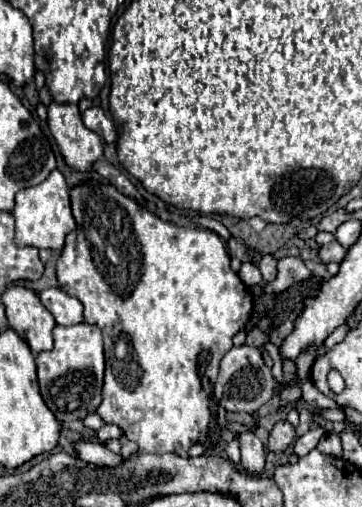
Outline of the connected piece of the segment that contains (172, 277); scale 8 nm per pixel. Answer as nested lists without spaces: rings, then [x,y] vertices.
[[[93,181],[71,189],[71,207],[73,207],[73,217],[77,221],[77,229],[73,233],[69,233],[67,239],[65,239],[63,253],[57,261],[57,279],[59,279],[61,289],[67,295],[77,297],[83,303],[85,323],[97,325],[103,331],[103,339],[105,339],[105,383],[103,383],[103,401],[101,401],[101,405],[97,407],[95,413],[103,419],[103,423],[117,425],[129,441],[135,441],[139,445],[141,455],[145,455],[145,453],[159,453],[159,455],[175,453],[179,457],[187,457],[191,445],[203,443],[203,439],[209,433],[209,423],[211,423],[209,393],[201,385],[197,359],[203,351],[209,351],[211,355],[219,351],[219,357],[223,357],[233,347],[233,343],[231,343],[233,335],[237,331],[241,331],[247,325],[247,321],[251,319],[253,295],[251,295],[249,287],[241,283],[237,273],[231,271],[229,255],[227,255],[219,235],[209,231],[209,229],[179,227],[175,223],[163,221],[157,215],[153,215],[151,211],[147,211],[145,207],[141,207],[135,199],[119,193],[113,185],[99,185],[99,183],[93,183]]]

